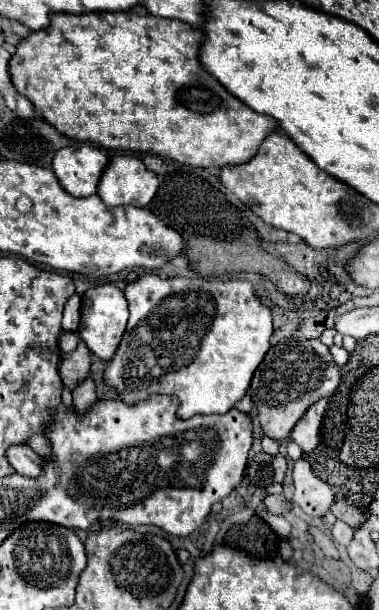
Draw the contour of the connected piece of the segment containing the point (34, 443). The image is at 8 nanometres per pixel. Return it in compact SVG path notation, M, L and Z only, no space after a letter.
M35 434L27 440L26 444L30 446L41 457L52 458L50 443L44 436Z

